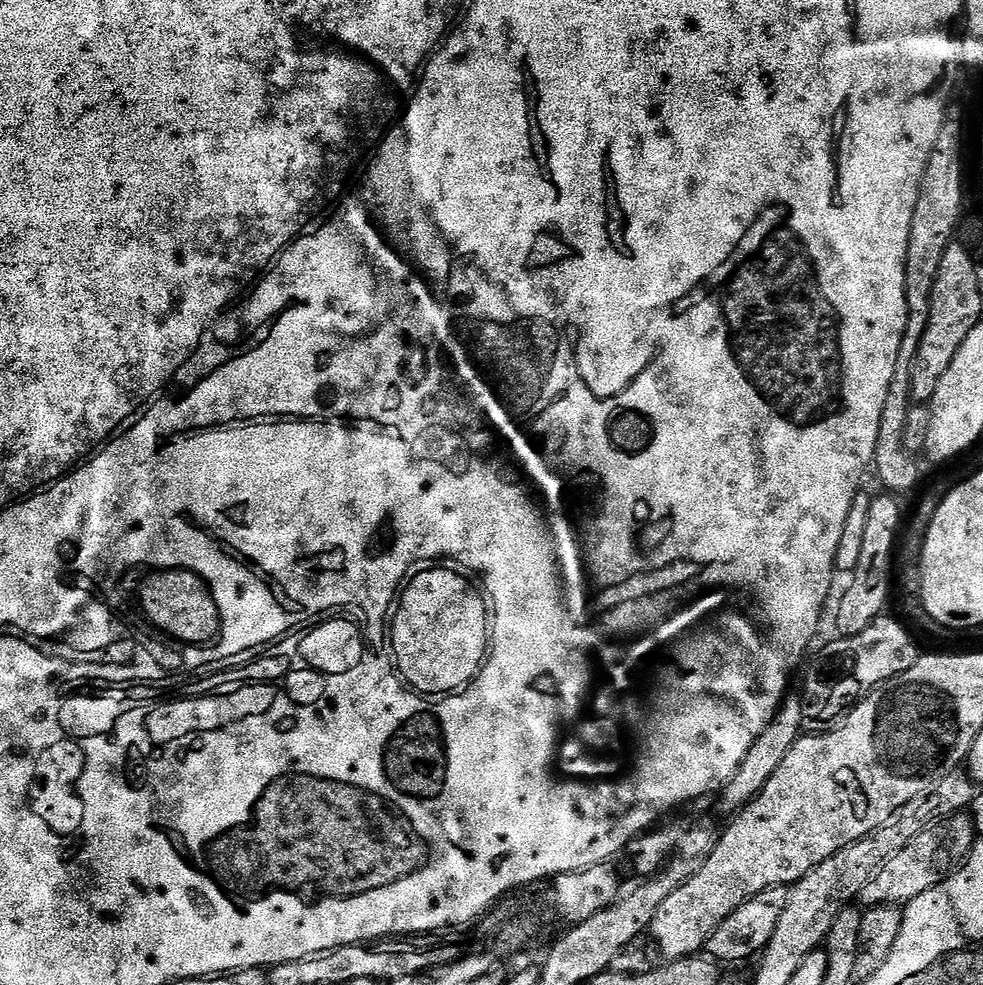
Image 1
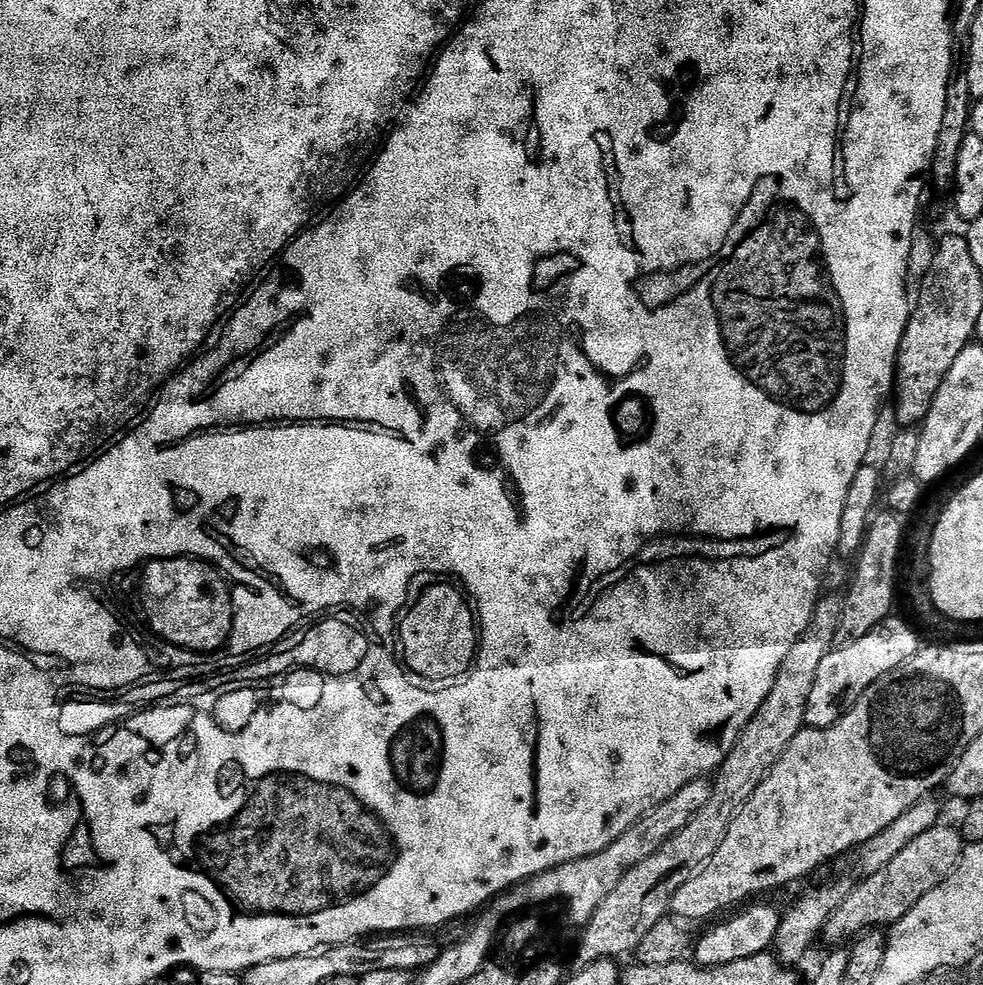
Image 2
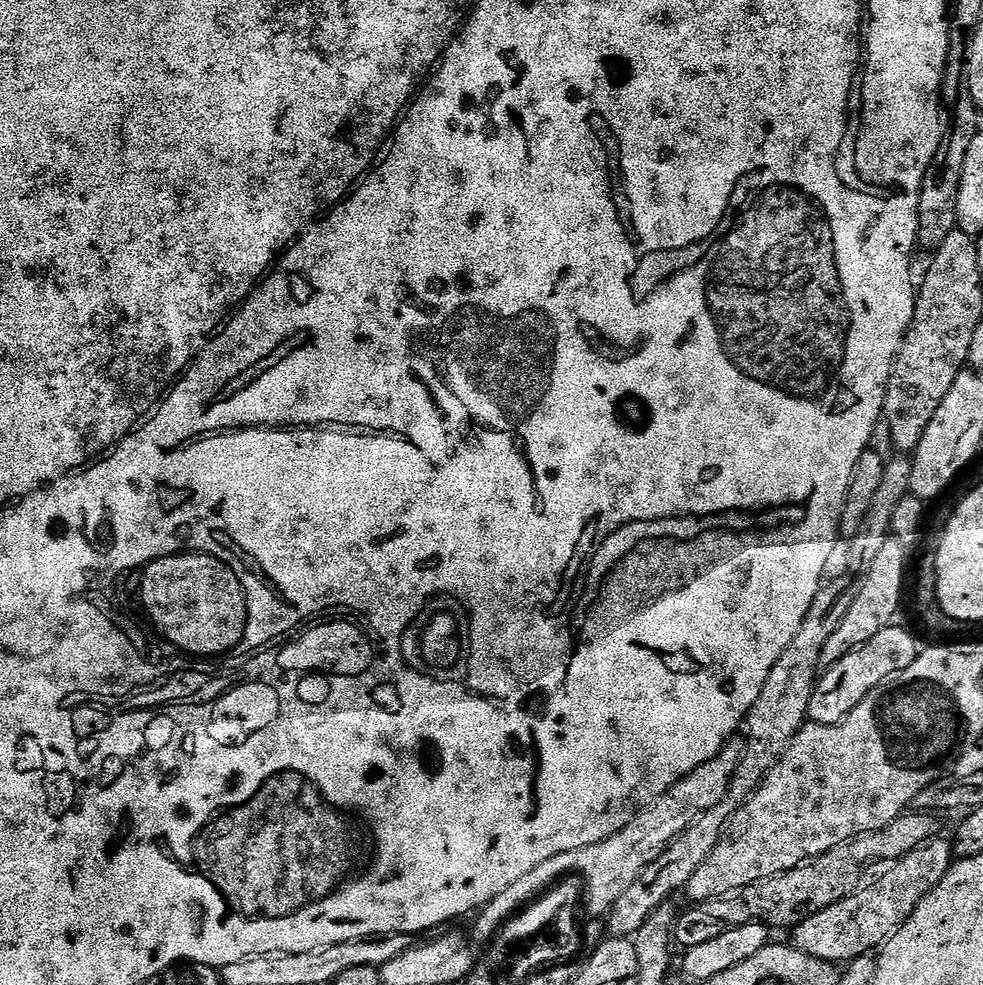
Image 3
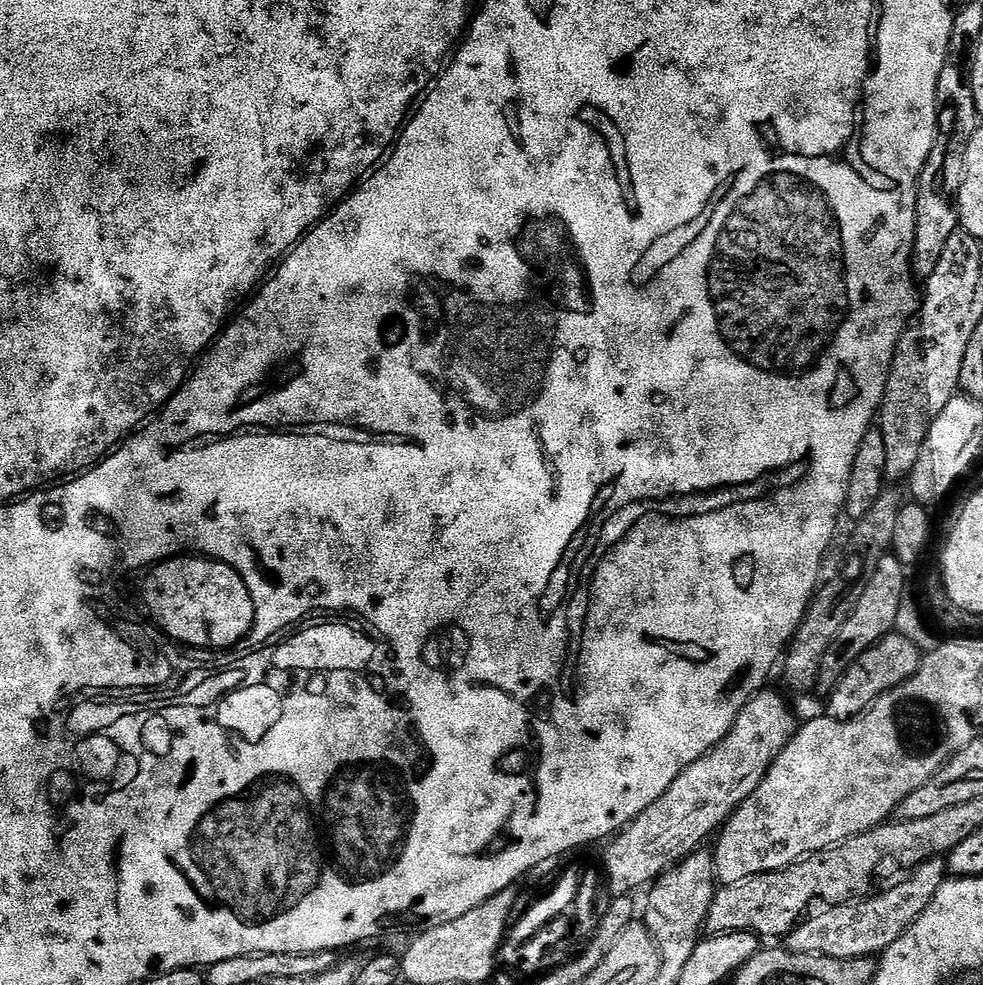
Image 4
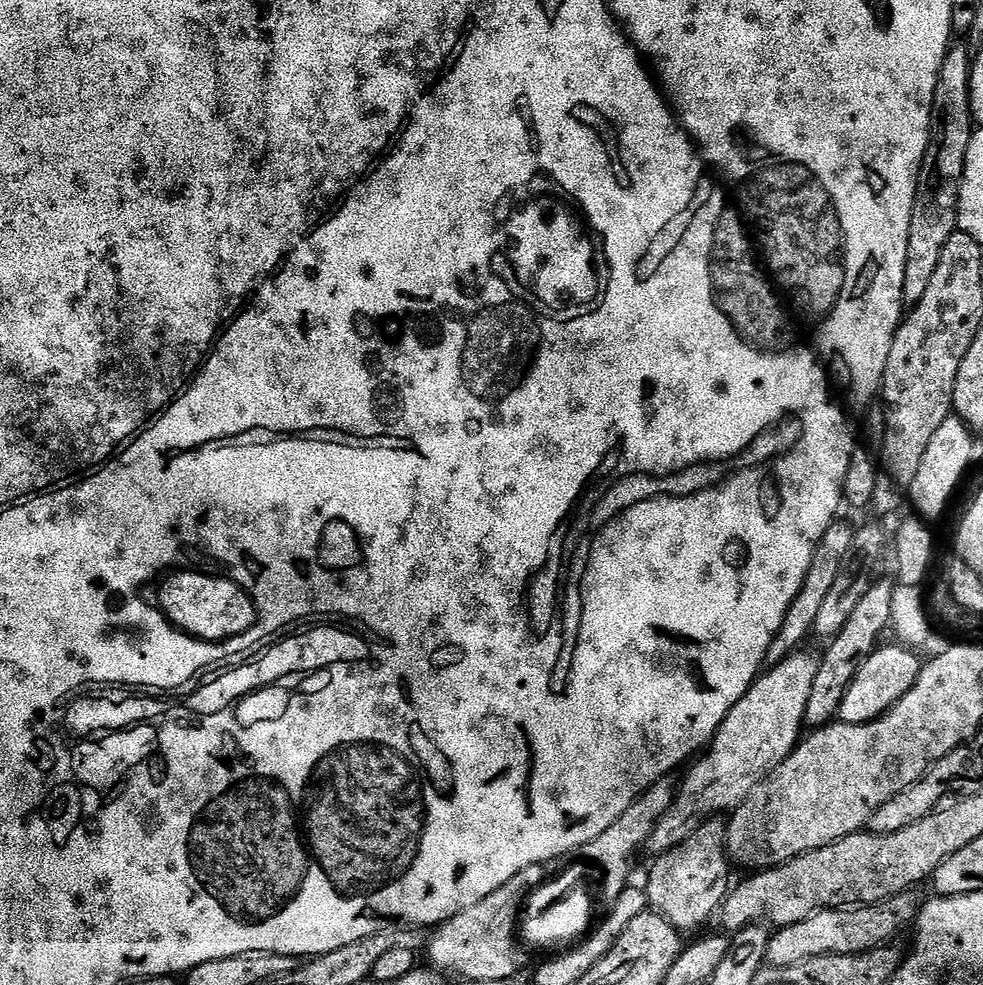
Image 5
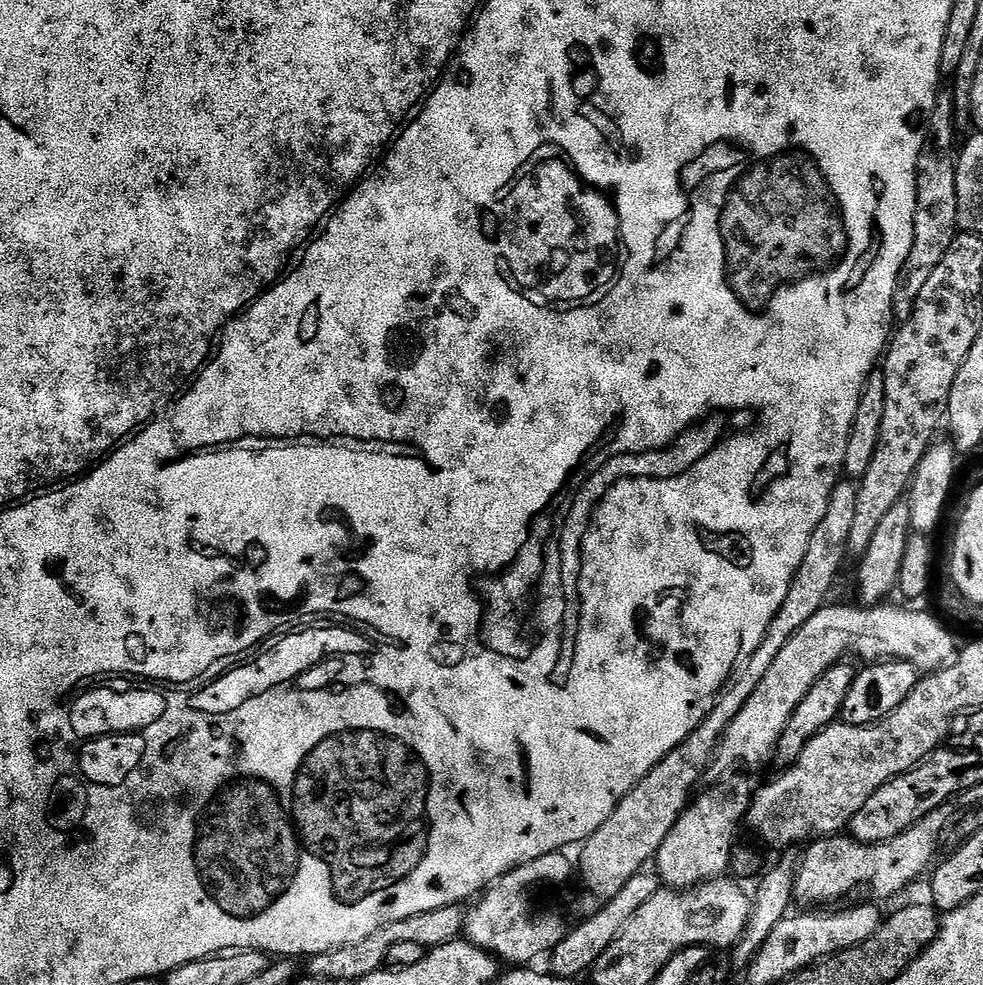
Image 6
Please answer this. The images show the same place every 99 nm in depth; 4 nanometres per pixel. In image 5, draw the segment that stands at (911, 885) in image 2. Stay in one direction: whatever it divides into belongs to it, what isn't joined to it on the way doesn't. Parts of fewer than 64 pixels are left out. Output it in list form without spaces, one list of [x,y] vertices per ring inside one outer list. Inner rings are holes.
[[[915,891],[900,892],[878,904],[867,906],[849,906],[843,910],[825,910],[807,916],[794,926],[775,929],[768,938],[767,963],[774,968],[794,966],[819,956],[841,956],[854,954],[887,944],[899,928],[913,923],[920,915],[922,900]]]

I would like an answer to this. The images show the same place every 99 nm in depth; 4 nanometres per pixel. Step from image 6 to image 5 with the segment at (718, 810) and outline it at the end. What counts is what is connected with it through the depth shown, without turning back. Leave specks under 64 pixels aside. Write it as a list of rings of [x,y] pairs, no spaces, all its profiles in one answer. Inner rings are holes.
[[[720,818],[708,820],[694,834],[674,846],[669,852],[661,852],[655,857],[648,872],[649,905],[671,922],[681,934],[688,934],[700,928],[710,916],[715,917],[724,897],[730,891],[728,884],[728,829]]]

